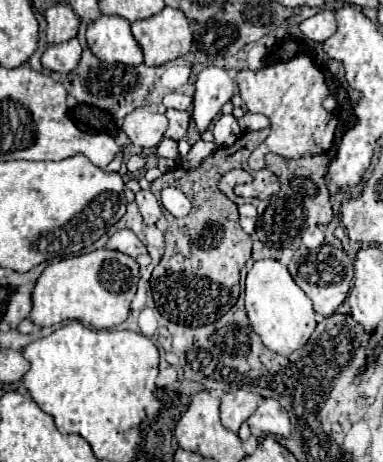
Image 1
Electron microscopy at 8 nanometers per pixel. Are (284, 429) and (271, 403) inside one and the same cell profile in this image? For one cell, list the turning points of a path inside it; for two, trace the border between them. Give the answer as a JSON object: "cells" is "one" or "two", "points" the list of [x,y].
{"cells":"one","points":[[276,416]]}

